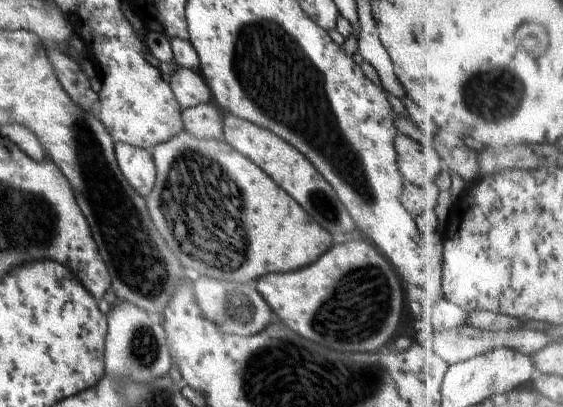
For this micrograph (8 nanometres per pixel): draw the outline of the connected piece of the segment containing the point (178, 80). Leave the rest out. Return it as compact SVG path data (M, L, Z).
M170 62L174 68L170 86L176 100L182 108L190 108L199 104L208 104L212 100L212 93L200 72L194 72L188 68L182 68L178 62Z

